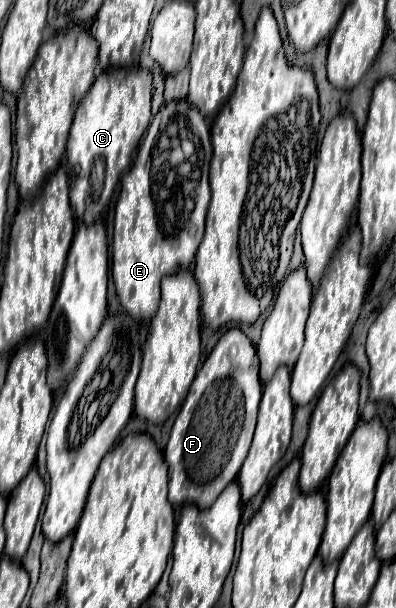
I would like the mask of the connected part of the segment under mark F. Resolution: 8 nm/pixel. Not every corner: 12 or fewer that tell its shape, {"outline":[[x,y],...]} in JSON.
{"outline":[[228,330],[164,452],[168,500],[210,508],[238,476],[262,386]]}

